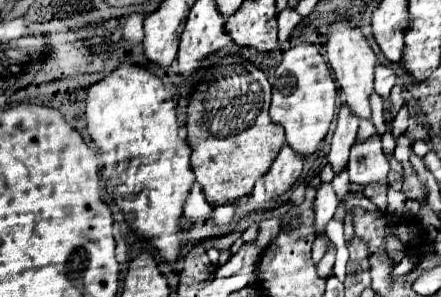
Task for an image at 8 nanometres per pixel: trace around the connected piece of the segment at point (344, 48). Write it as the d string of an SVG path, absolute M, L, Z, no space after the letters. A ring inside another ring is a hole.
M341 19L329 27L329 41L327 41L327 57L329 65L333 67L335 79L345 93L345 103L359 119L371 119L371 105L369 97L373 95L373 69L377 57L373 55L371 47L367 45L361 29L351 27L349 19Z

